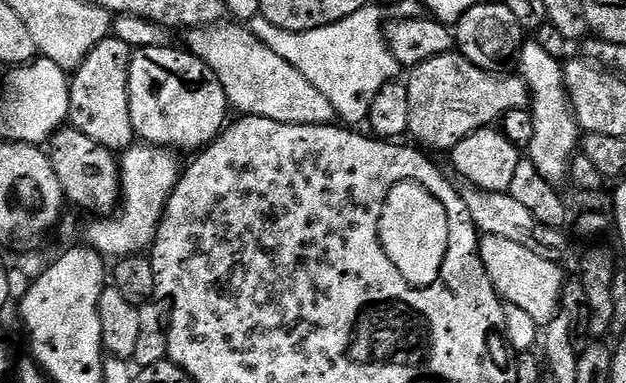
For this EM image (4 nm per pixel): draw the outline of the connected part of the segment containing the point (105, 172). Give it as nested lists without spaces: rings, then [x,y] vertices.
[[[71,126],[59,128],[46,145],[50,162],[58,180],[64,187],[64,195],[76,204],[85,204],[97,217],[113,215],[122,203],[120,187],[120,162],[117,153],[106,146],[94,142],[94,138],[86,138],[82,130]]]

